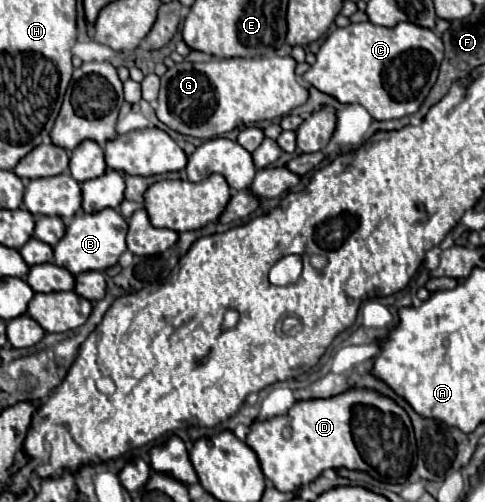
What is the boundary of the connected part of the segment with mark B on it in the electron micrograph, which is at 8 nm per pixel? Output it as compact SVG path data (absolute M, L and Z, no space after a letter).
M107 208L95 214L77 214L69 222L67 234L63 236L63 240L59 240L59 244L53 248L55 264L61 268L67 268L73 276L83 272L93 272L93 270L103 272L115 266L119 262L119 256L127 252L125 236L127 236L127 222L117 210Z

